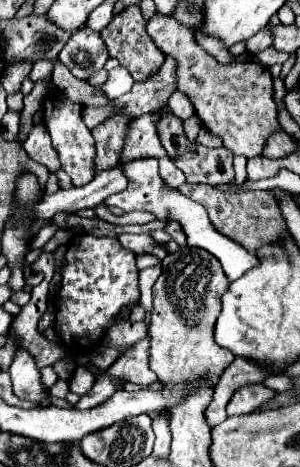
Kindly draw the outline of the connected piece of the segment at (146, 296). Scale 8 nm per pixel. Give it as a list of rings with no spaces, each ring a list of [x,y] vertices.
[[[160,265],[156,267],[148,267],[148,269],[142,269],[140,275],[138,275],[138,281],[140,281],[140,305],[146,309],[146,317],[144,317],[144,323],[146,327],[150,329],[150,317],[152,317],[152,285],[156,283],[160,275]]]

